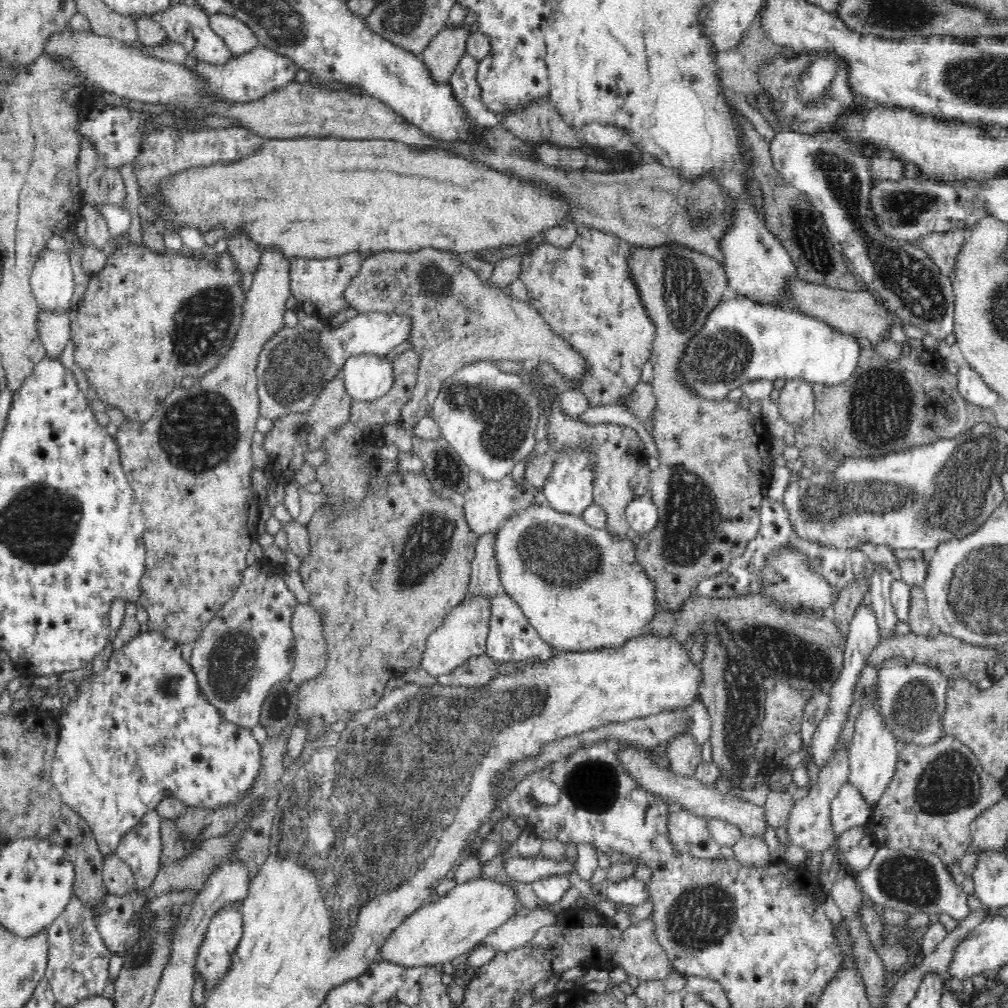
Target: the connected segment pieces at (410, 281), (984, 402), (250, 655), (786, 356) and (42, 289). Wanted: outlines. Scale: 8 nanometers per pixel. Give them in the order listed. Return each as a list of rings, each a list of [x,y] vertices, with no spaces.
[[[424,247],[417,251],[377,250],[364,253],[358,272],[350,278],[342,292],[348,308],[358,314],[373,311],[409,316],[412,321],[406,342],[419,358],[419,369],[411,402],[402,410],[399,421],[404,430],[411,431],[420,419],[430,414],[442,383],[470,362],[510,360],[512,363],[519,361],[528,364],[540,360],[554,363],[558,373],[562,373],[566,379],[579,379],[584,373],[585,364],[581,362],[579,354],[556,337],[527,302],[521,302],[504,292],[498,284],[490,279],[481,280],[470,266],[464,266],[456,251]]]
[[[968,361],[959,365],[956,379],[958,393],[964,398],[964,401],[982,408],[997,410],[999,395]]]
[[[268,560],[247,566],[240,588],[192,644],[190,665],[202,693],[228,721],[249,729],[260,723],[261,708],[269,690],[288,680],[294,668],[296,639],[292,616],[297,602],[284,583],[282,570]]]
[[[728,294],[712,309],[701,334],[690,343],[680,367],[684,379],[699,396],[720,400],[743,382],[757,378],[772,382],[778,378],[802,378],[829,387],[842,384],[856,370],[860,350],[856,336],[839,332],[812,315],[794,309],[776,309]]]
[[[61,247],[42,250],[29,284],[40,310],[56,314],[71,310],[75,283],[69,253]]]

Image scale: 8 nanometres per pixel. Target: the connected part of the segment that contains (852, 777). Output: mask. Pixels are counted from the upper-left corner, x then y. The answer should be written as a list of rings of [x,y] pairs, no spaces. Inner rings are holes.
[[[870,690],[866,692],[864,704],[862,704],[859,716],[855,720],[853,736],[848,785],[858,791],[864,805],[868,805],[872,810],[891,784],[896,770],[899,747],[896,739],[892,737],[891,730],[885,728],[883,720],[877,716],[877,712],[873,708],[873,694]]]

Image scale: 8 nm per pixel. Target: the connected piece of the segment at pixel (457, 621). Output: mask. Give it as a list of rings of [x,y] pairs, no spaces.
[[[468,598],[460,606],[448,613],[444,624],[435,628],[427,636],[421,666],[433,677],[449,675],[469,656],[486,651],[485,640],[488,634],[490,600],[487,598]]]

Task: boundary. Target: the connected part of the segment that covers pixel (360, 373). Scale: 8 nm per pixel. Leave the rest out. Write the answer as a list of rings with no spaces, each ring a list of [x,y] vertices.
[[[351,356],[340,374],[348,397],[356,401],[374,401],[389,392],[393,368],[386,356]]]

